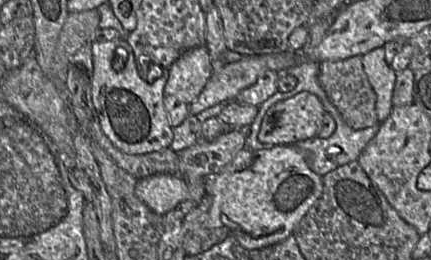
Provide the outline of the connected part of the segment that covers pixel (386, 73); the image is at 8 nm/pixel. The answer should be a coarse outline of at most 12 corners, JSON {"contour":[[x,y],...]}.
{"contour":[[382,47],[363,55],[382,123],[392,111],[397,73]]}

